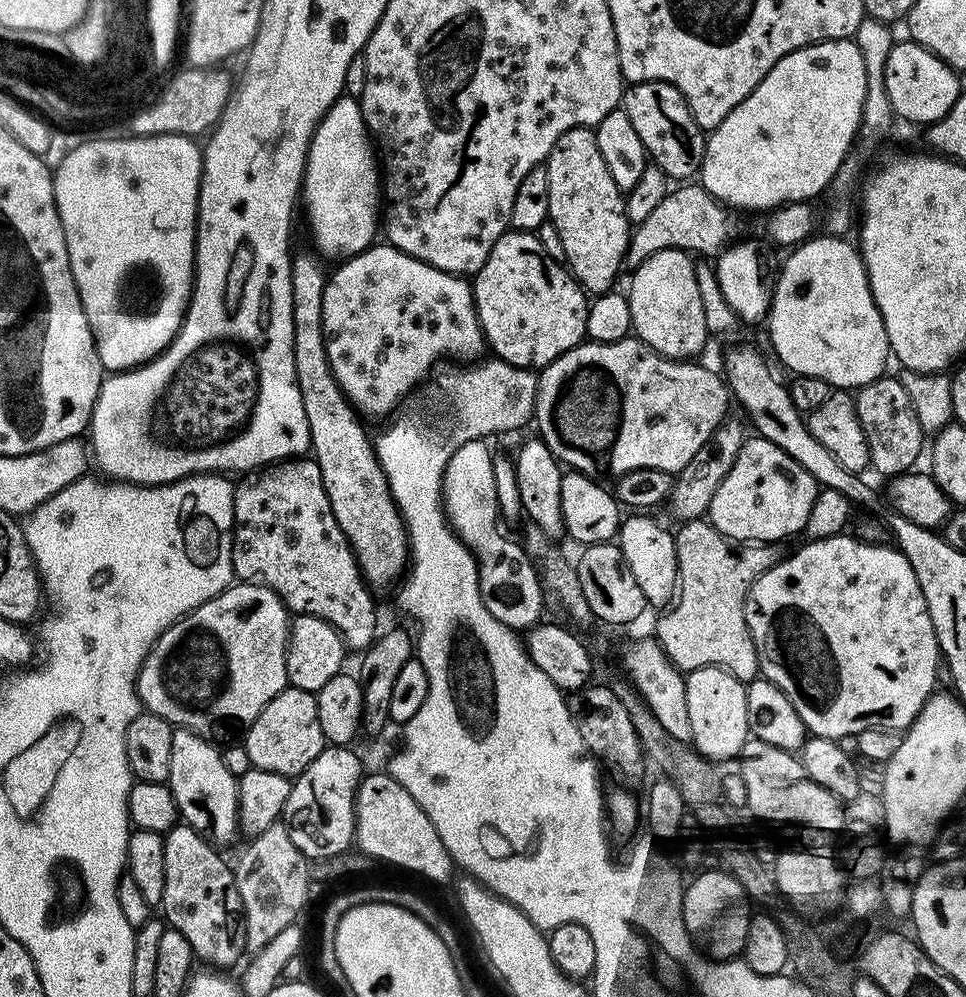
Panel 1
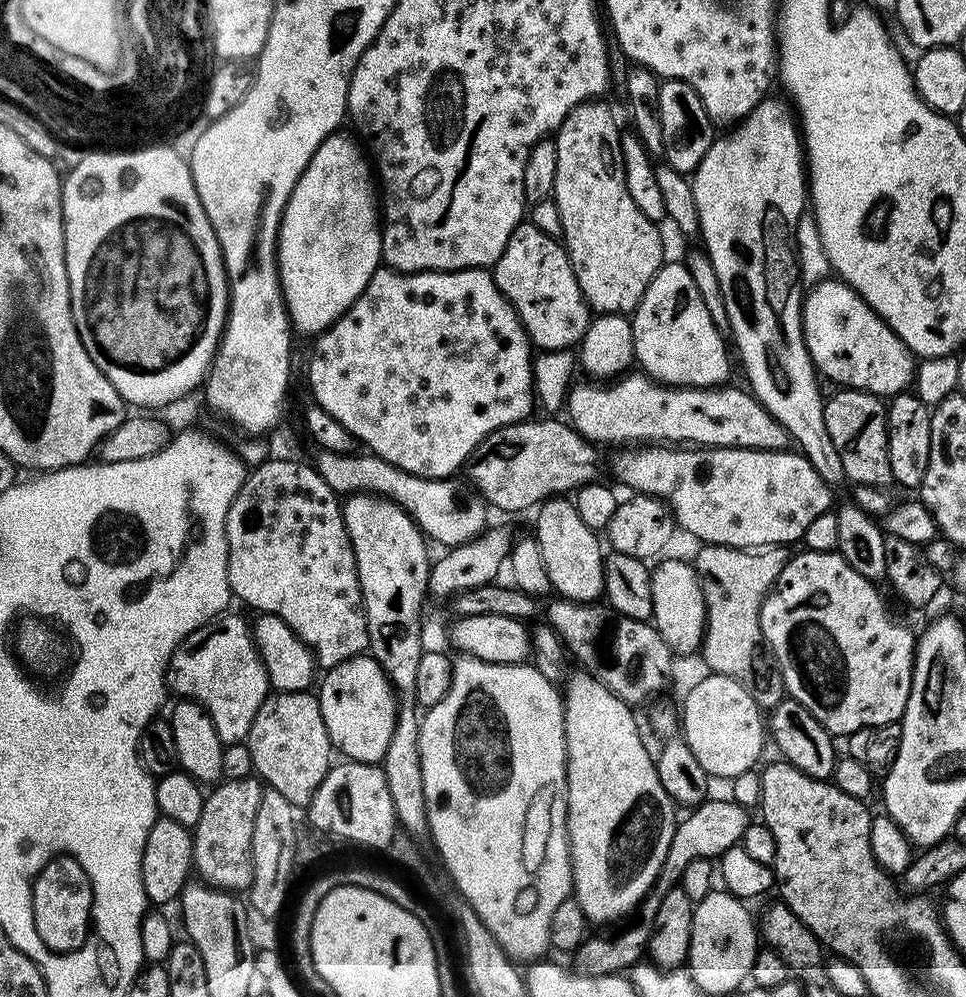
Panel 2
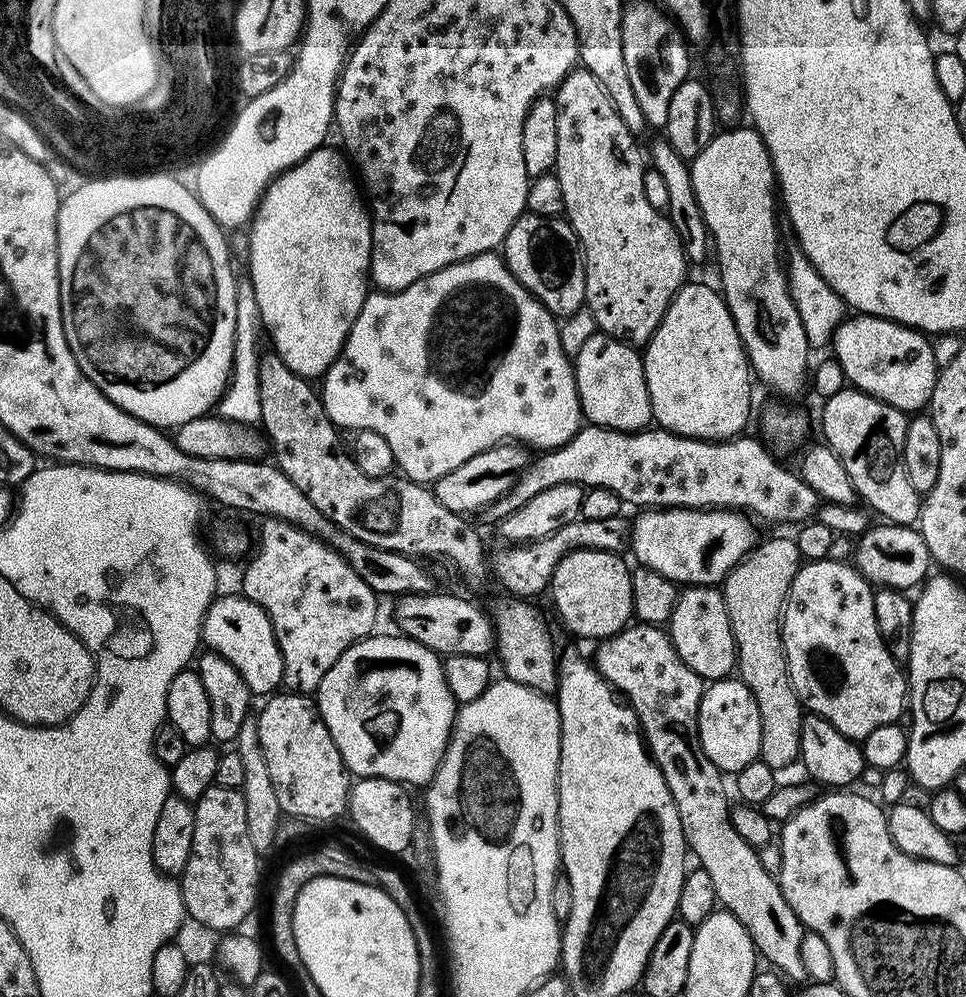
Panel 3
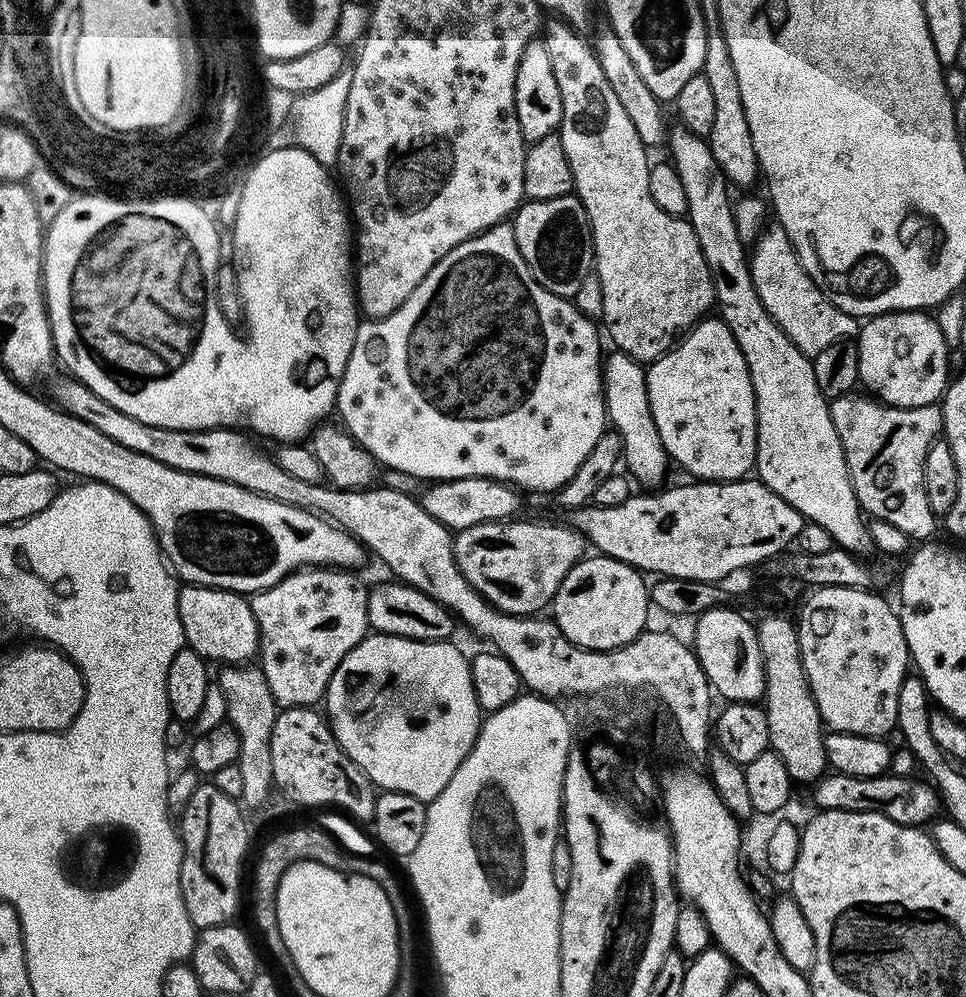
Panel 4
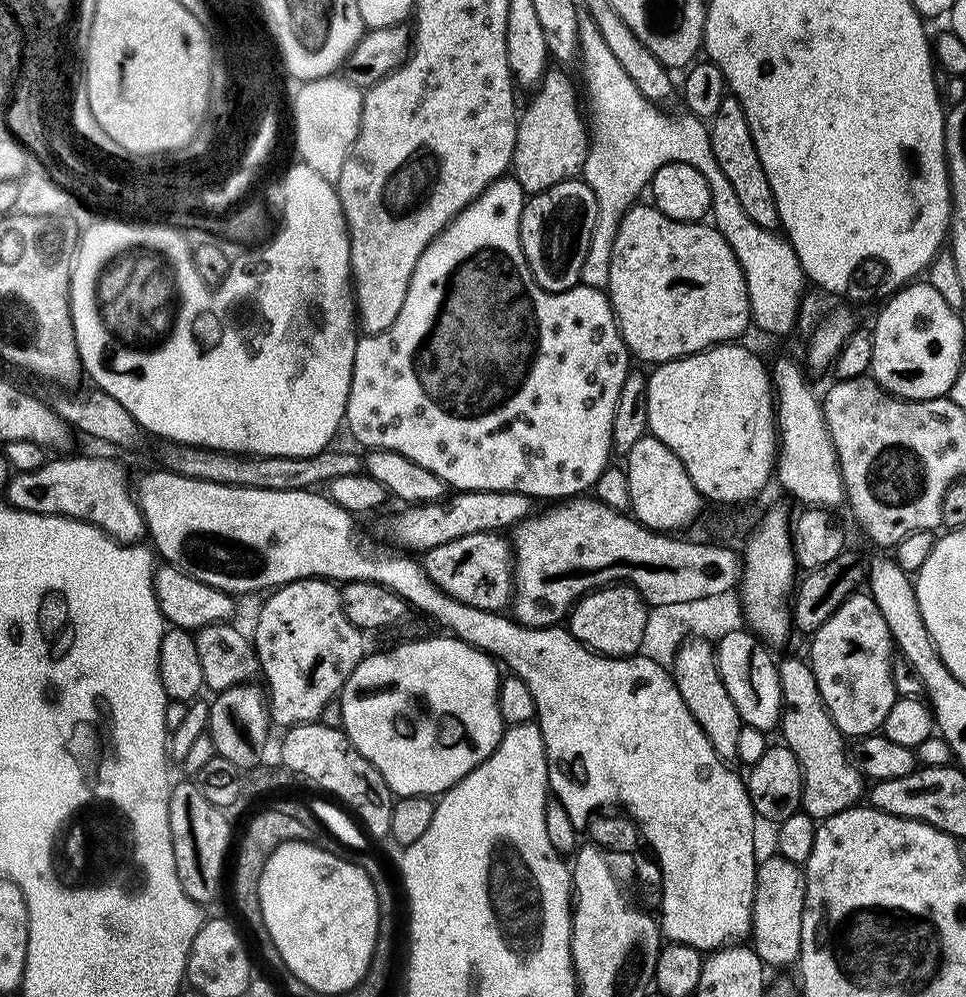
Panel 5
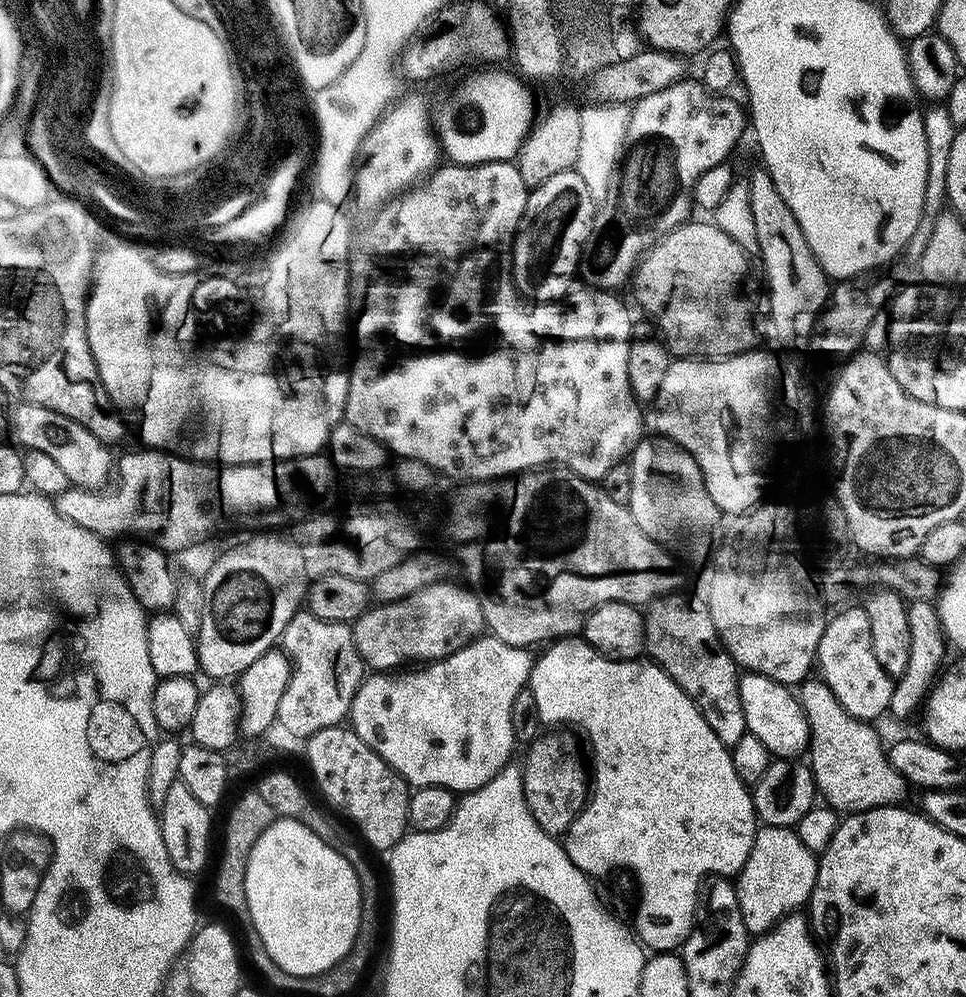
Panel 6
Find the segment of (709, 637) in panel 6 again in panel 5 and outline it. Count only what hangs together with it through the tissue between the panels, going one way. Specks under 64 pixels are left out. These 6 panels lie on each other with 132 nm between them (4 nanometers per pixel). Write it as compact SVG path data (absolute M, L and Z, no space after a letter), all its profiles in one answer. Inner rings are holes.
M696 635L685 638L672 660L670 675L678 686L678 694L682 694L682 702L686 702L690 714L694 714L694 722L698 722L706 738L710 738L714 754L718 754L718 758L725 762L738 761L738 730L742 727L742 721L738 706L734 706L734 702L730 702L730 694L726 694L722 674L716 665L713 641Z

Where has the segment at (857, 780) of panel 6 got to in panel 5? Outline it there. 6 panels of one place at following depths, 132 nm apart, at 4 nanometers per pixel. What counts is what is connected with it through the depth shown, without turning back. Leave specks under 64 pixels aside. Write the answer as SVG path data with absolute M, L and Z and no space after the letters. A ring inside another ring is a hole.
M792 656L789 660L781 659L778 667L784 699L778 732L784 735L782 744L793 751L800 763L803 780L800 808L819 822L847 808L857 807L866 792L866 777L853 764L851 755L846 751L846 738L838 730L838 726L834 726L822 702L822 694L818 690L811 663L807 659L799 660Z

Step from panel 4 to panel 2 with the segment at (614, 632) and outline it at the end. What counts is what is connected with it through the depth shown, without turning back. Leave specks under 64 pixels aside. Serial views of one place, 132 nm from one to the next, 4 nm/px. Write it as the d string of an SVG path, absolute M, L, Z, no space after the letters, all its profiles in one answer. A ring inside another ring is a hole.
M551 498L539 505L534 535L546 562L555 595L579 604L590 604L604 596L604 558L597 533L578 518L575 503L568 498Z

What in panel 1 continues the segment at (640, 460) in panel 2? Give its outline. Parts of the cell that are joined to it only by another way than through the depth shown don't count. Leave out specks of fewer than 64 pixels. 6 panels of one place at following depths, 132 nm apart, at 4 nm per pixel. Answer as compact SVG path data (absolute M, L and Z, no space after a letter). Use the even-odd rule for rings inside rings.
M745 439L733 468L718 484L707 519L722 535L737 542L777 542L795 532L803 533L818 491L816 480L772 442L753 439Z

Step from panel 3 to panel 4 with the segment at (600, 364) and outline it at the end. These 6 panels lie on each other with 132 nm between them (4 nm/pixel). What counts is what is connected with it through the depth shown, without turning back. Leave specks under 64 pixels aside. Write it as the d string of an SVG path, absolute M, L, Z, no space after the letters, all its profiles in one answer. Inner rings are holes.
M612 350L603 361L604 366L604 405L608 408L611 427L620 436L624 444L623 463L628 464L627 471L633 481L645 484L648 490L656 490L664 483L664 475L668 472L670 457L662 446L662 438L658 434L658 426L654 426L654 418L648 401L648 378L643 363L630 358L625 352Z

